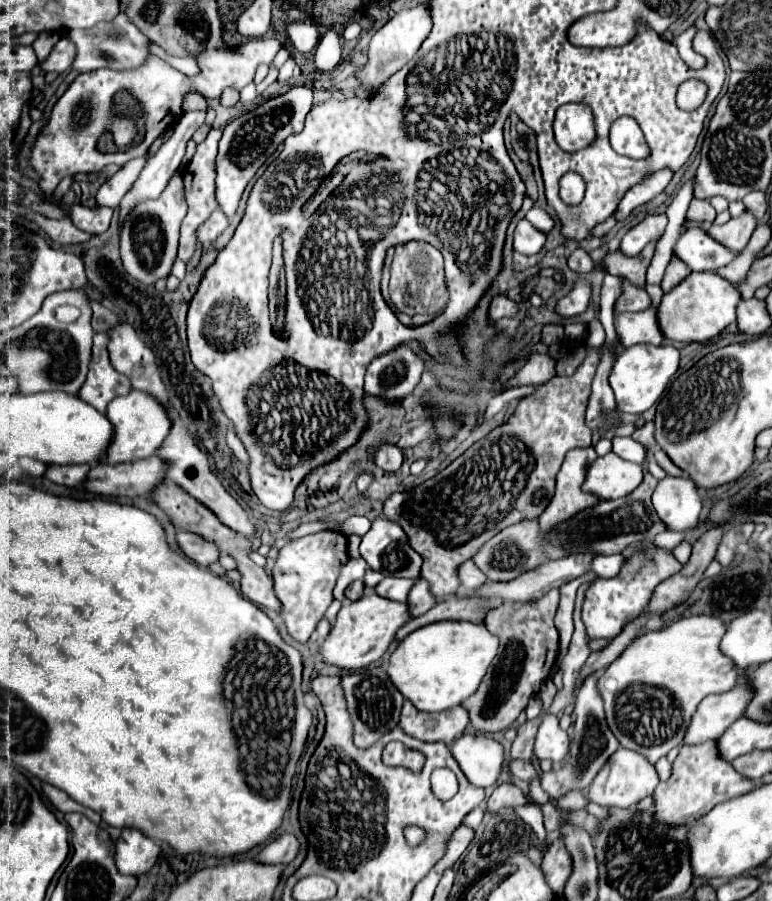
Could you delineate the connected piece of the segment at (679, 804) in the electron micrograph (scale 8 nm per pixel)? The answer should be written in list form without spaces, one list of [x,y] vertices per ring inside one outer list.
[[[709,740],[695,746],[683,746],[677,760],[673,762],[673,774],[667,782],[659,782],[657,790],[653,792],[655,800],[655,814],[663,822],[669,822],[673,826],[685,822],[693,824],[701,816],[705,816],[709,810],[713,810],[717,804],[747,794],[755,788],[755,782],[739,776],[731,762],[723,760],[719,754],[717,740]]]

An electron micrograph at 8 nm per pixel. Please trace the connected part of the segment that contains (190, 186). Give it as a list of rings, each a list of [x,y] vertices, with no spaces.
[[[213,128],[209,132],[209,136],[197,146],[197,152],[195,152],[193,160],[183,170],[183,182],[185,182],[185,192],[187,192],[185,196],[187,196],[187,204],[189,204],[187,216],[183,218],[183,224],[180,226],[179,258],[183,262],[187,262],[193,256],[193,250],[195,250],[195,244],[197,244],[195,228],[201,222],[205,222],[209,218],[209,214],[217,208],[217,200],[215,200],[215,156],[217,156],[219,138],[221,138],[221,130]]]

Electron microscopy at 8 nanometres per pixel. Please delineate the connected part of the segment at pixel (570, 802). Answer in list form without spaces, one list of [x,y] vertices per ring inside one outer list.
[[[570,791],[565,796],[558,799],[558,804],[568,809],[585,809],[589,800],[580,791]]]

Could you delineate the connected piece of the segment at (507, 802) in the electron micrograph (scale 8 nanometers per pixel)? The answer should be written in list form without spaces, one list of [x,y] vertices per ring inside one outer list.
[[[503,782],[499,786],[495,786],[493,794],[489,796],[489,802],[487,802],[487,810],[491,812],[497,812],[499,808],[513,808],[513,806],[521,806],[525,804],[525,796],[521,792],[519,786],[511,784],[511,782]]]

